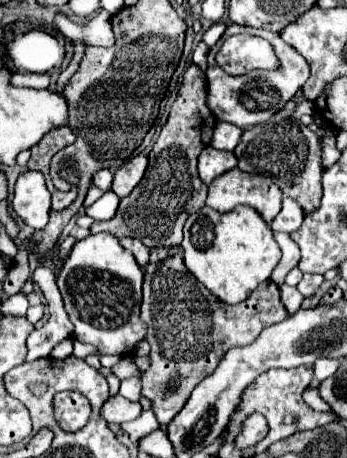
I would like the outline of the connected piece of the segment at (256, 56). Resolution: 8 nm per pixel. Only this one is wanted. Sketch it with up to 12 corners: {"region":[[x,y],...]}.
{"region":[[237,34],[223,43],[217,63],[229,75],[275,70],[266,40]]}

